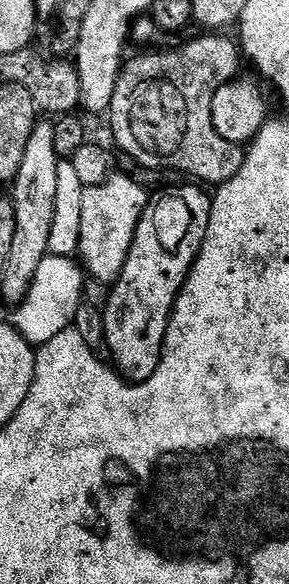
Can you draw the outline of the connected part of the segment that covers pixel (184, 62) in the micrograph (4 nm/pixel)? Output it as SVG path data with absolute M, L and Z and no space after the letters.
M226 35L202 36L206 37L198 37L179 49L166 49L163 53L142 51L139 52L142 53L139 57L134 57L131 61L129 58L118 75L108 118L110 117L110 129L114 132L114 141L122 148L121 152L145 169L173 171L195 182L217 187L232 179L232 175L236 175L236 171L240 171L246 161L243 146L234 145L219 137L210 123L210 101L214 93L239 76L240 49L235 42L233 45Z

